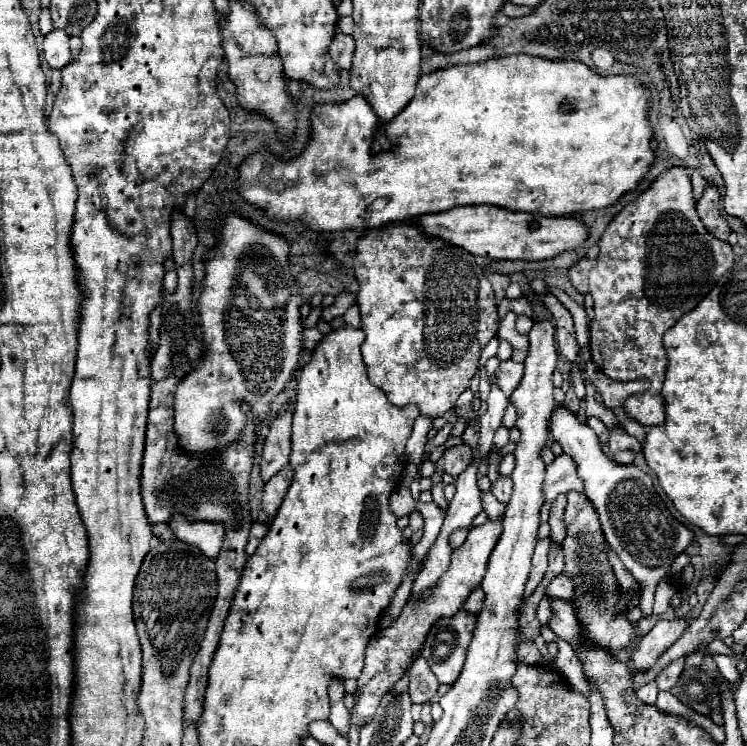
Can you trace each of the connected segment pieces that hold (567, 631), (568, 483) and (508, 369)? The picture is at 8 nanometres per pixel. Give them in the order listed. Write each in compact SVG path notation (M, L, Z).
M550 599L552 603L552 617L548 621L548 627L564 641L568 641L572 647L578 647L574 639L580 635L580 623L576 619L574 607L562 599Z
M562 453L550 465L546 465L542 491L544 491L544 503L552 503L558 495L568 491L584 492L584 485L576 471L576 463L570 455Z
M508 359L508 361L502 361L498 375L496 375L496 381L498 381L500 389L506 395L510 395L510 391L514 391L514 387L518 387L522 375L524 375L524 363L516 363L516 361Z

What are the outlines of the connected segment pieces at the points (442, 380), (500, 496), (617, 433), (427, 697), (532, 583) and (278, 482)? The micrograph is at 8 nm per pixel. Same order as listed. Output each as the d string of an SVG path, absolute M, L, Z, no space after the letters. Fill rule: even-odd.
M408 223L386 224L370 231L358 241L356 251L354 269L360 281L358 307L362 313L362 331L366 333L362 357L370 381L386 393L390 403L416 405L426 417L442 417L444 411L454 407L458 395L466 391L468 377L476 373L480 351L498 331L496 297L484 277L482 265L460 247L422 237L422 231Z
M500 477L496 483L492 483L492 493L500 503L508 503L510 495L512 495L512 479Z
M616 427L610 431L610 441L608 441L613 459L620 464L633 463L637 453L641 451L641 443L628 435L622 427Z
M420 657L414 661L414 667L410 667L410 695L412 703L428 703L434 699L438 691L438 679L430 671L428 663Z
M542 539L536 545L534 557L532 557L532 573L528 577L528 583L526 583L524 599L522 601L526 601L534 593L534 589L538 587L538 583L542 581L542 577L546 573L546 567L548 567L548 547L550 547L550 539Z
M284 467L278 471L266 485L264 485L264 495L262 495L262 509L268 517L274 517L278 513L278 507L290 487L292 481L292 467Z

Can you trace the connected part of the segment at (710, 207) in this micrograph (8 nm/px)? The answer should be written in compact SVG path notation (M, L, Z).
M708 183L704 187L702 197L696 203L696 209L698 209L698 215L704 223L704 227L710 227L710 233L714 233L718 239L726 241L730 227L724 219L724 213L722 213L722 207L720 207L720 191L718 191L716 185Z

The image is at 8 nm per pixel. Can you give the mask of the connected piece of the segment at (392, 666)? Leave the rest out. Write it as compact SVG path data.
M486 521L482 527L470 527L470 533L468 533L464 545L454 549L448 571L442 575L442 579L438 579L438 587L434 591L430 591L430 595L422 595L422 599L410 597L410 601L402 609L400 617L390 627L380 629L380 633L376 633L368 641L364 669L358 677L358 687L354 693L354 707L350 709L352 725L362 727L372 719L384 691L388 691L394 685L394 679L398 679L398 675L402 675L402 667L406 667L406 659L410 659L410 651L420 651L420 647L426 639L426 633L430 631L430 625L434 621L438 621L440 617L450 617L462 609L462 603L468 597L468 593L480 585L480 581L486 573L488 557L496 545L500 533L502 533L500 521Z

